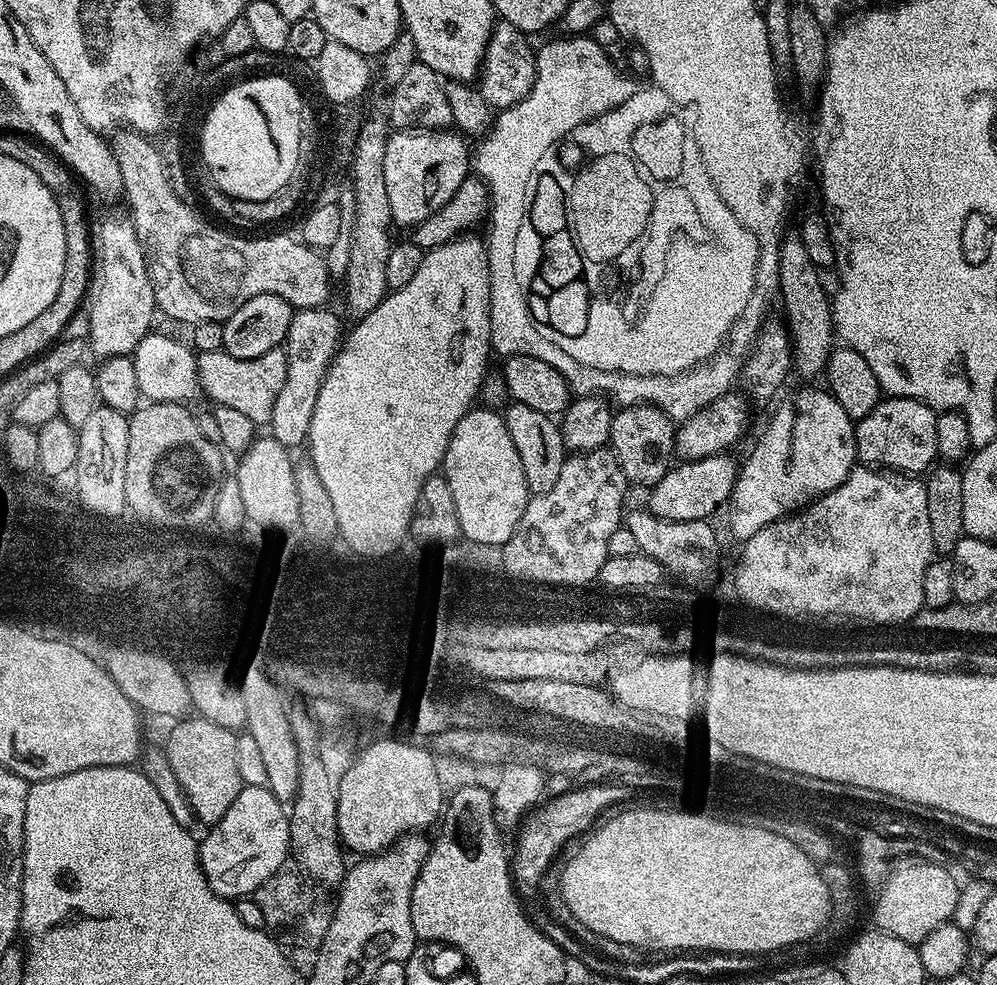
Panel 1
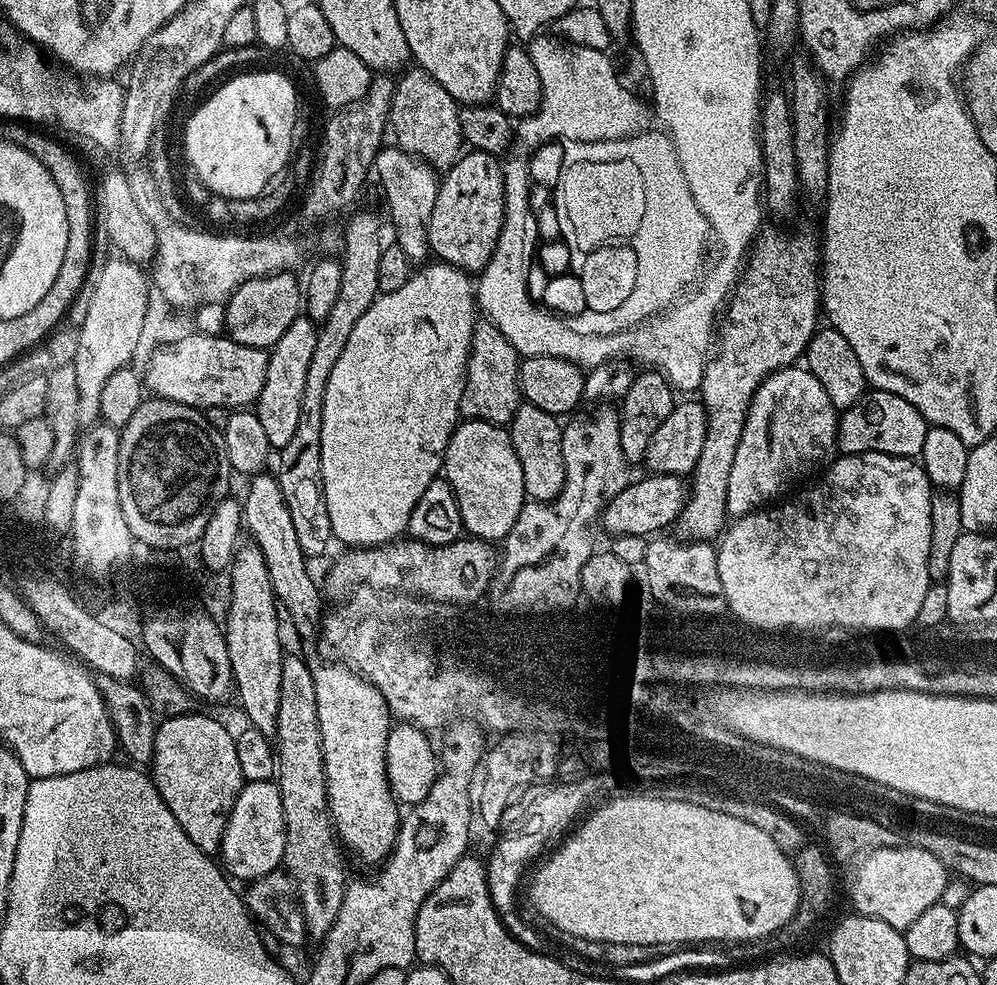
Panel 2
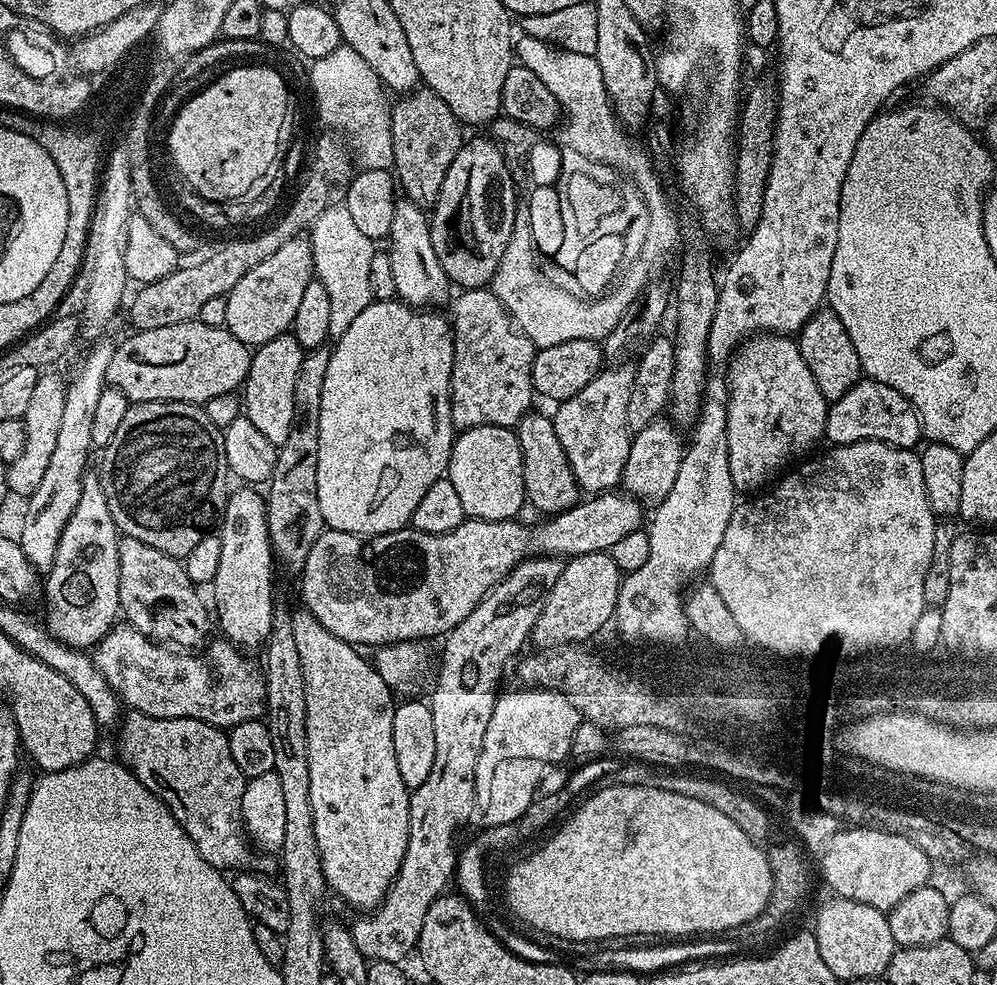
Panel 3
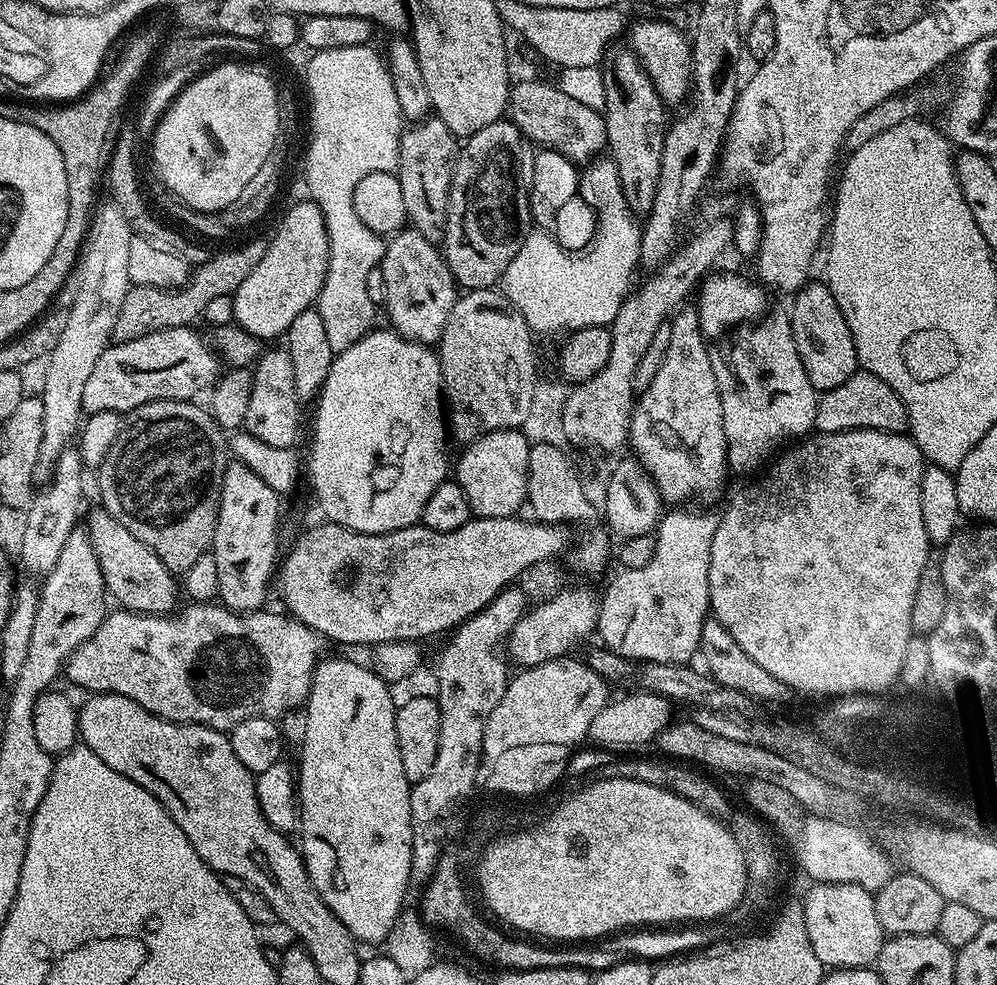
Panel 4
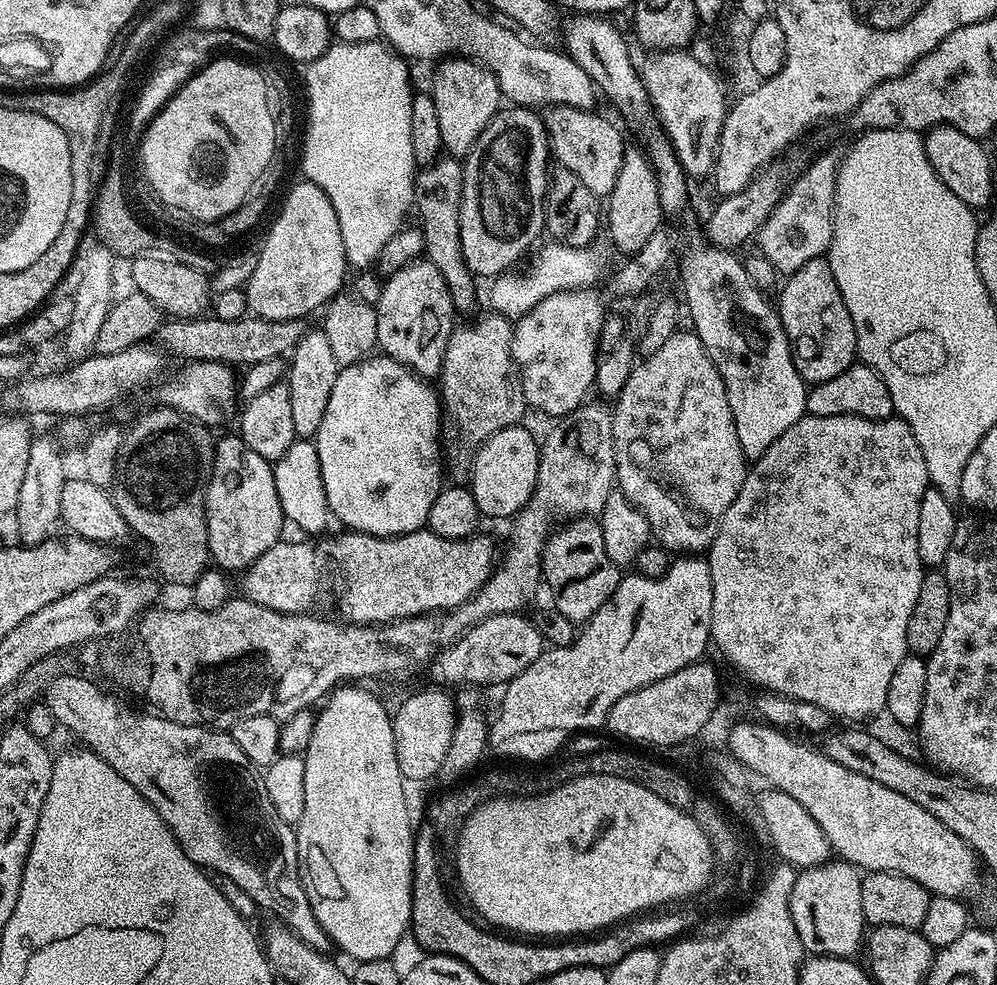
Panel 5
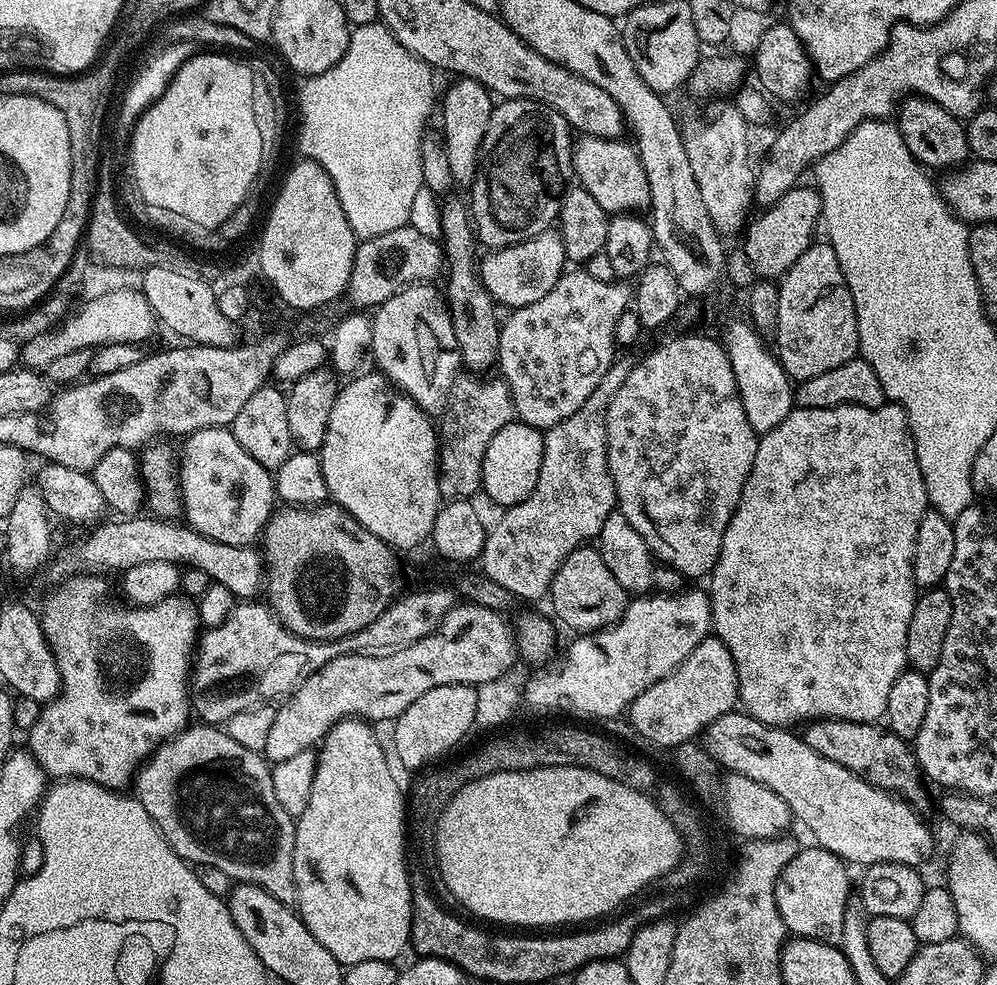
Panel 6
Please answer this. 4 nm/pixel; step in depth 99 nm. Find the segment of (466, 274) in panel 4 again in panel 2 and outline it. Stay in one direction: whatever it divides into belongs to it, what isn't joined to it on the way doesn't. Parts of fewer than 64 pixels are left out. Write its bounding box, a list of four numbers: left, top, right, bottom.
[428,150,504,274]

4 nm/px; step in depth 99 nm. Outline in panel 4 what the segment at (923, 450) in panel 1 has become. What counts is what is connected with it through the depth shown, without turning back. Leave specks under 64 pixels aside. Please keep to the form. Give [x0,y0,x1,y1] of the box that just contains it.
[814,370,908,433]

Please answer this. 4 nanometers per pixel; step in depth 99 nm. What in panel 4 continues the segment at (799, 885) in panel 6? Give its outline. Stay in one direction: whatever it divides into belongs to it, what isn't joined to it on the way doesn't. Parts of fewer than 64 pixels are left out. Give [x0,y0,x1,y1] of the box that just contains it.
[802,883,886,969]

